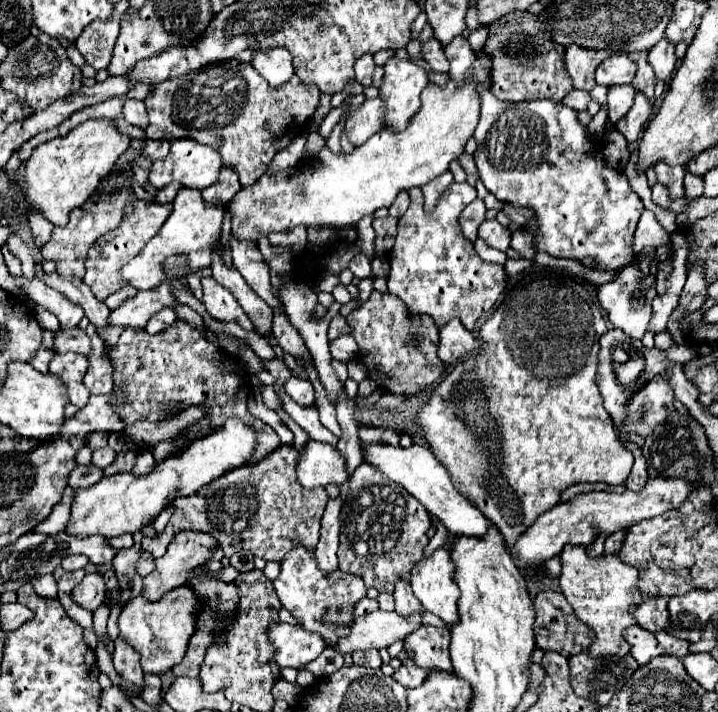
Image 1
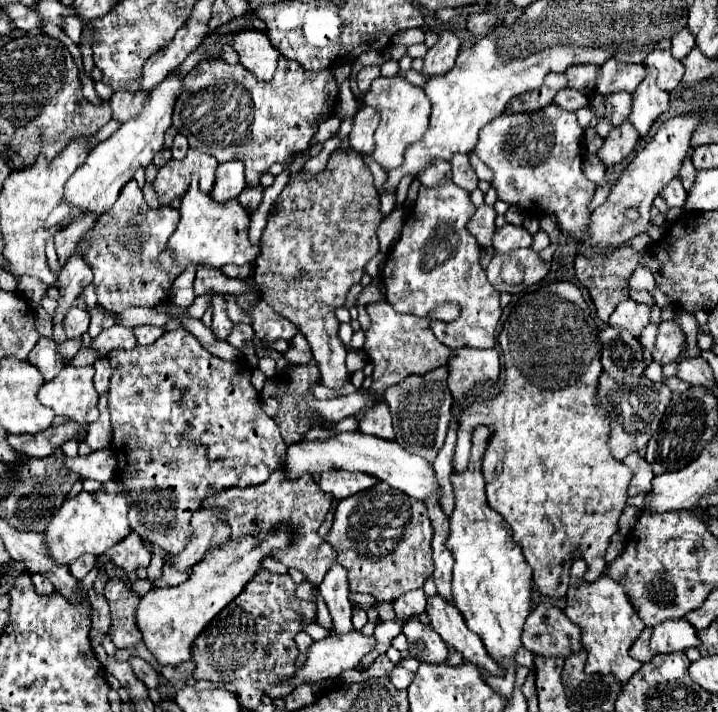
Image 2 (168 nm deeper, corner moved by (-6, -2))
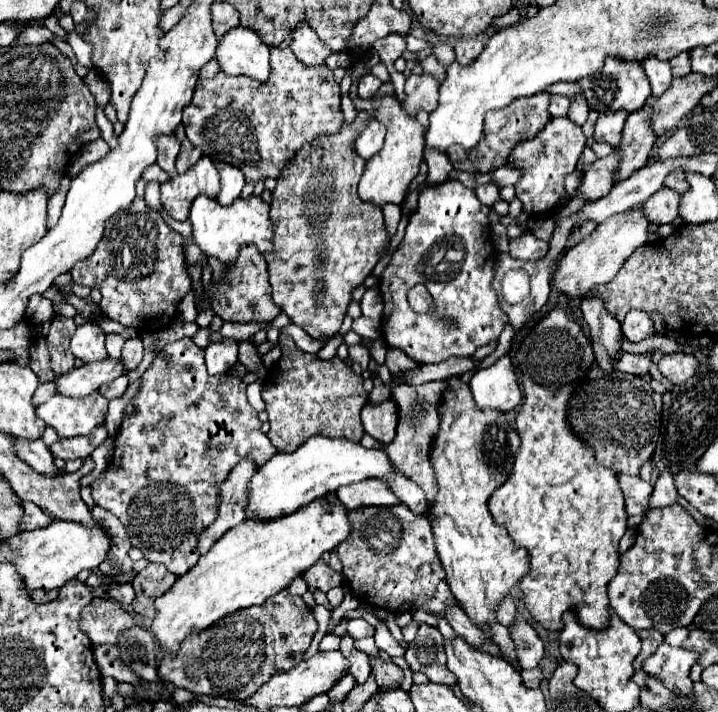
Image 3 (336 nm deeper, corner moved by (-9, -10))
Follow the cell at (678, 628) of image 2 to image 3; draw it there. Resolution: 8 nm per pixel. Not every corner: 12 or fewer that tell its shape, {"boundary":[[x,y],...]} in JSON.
{"boundary":[[661,643],[643,671],[669,691],[693,691],[689,671],[699,655]]}

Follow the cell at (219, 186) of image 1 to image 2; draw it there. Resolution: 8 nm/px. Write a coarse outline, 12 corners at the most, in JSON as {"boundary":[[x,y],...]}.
{"boundary":[[244,165],[218,167],[214,201],[236,199],[244,191]]}

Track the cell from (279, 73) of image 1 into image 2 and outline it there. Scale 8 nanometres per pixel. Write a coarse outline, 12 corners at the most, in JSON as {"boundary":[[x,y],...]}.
{"boundary":[[256,29],[240,31],[240,63],[272,81],[280,51]]}

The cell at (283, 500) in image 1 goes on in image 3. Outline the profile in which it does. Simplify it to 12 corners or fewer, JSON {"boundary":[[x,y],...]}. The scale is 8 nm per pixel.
{"boundary":[[323,559],[301,577],[309,591],[341,585],[341,575]]}

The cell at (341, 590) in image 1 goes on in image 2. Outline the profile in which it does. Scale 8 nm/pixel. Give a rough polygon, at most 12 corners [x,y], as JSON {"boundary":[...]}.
{"boundary":[[308,579],[296,585],[298,599],[316,601],[316,585]]}

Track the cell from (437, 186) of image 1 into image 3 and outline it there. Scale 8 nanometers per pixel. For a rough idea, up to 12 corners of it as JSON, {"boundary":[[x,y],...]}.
{"boundary":[[425,147],[431,183],[443,183],[453,171],[443,151]]}

